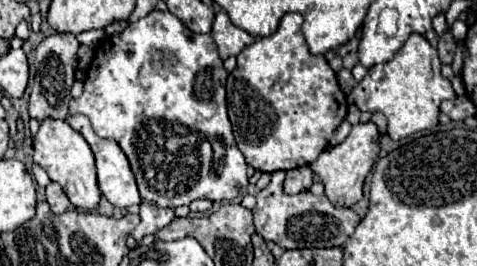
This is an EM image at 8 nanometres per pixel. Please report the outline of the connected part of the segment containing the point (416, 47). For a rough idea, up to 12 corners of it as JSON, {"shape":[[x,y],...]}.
{"shape":[[410,35],[350,97],[398,141],[456,99],[436,49]]}

